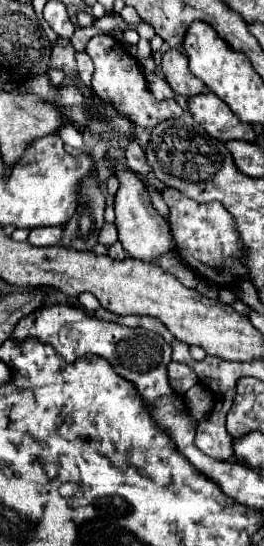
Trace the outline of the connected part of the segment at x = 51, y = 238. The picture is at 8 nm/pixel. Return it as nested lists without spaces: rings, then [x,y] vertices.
[[[47,227],[47,229],[33,229],[29,233],[29,243],[31,245],[57,245],[61,239],[63,227]]]

